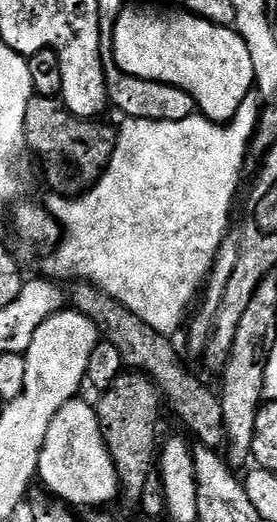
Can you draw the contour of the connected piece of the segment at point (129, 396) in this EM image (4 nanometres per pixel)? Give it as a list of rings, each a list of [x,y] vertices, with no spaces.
[[[121,373],[116,378],[116,384],[99,398],[94,403],[96,416],[100,422],[104,444],[120,478],[123,498],[138,501],[142,497],[146,479],[154,472],[158,463],[156,426],[160,423],[160,403],[162,407],[160,389],[146,375]]]

